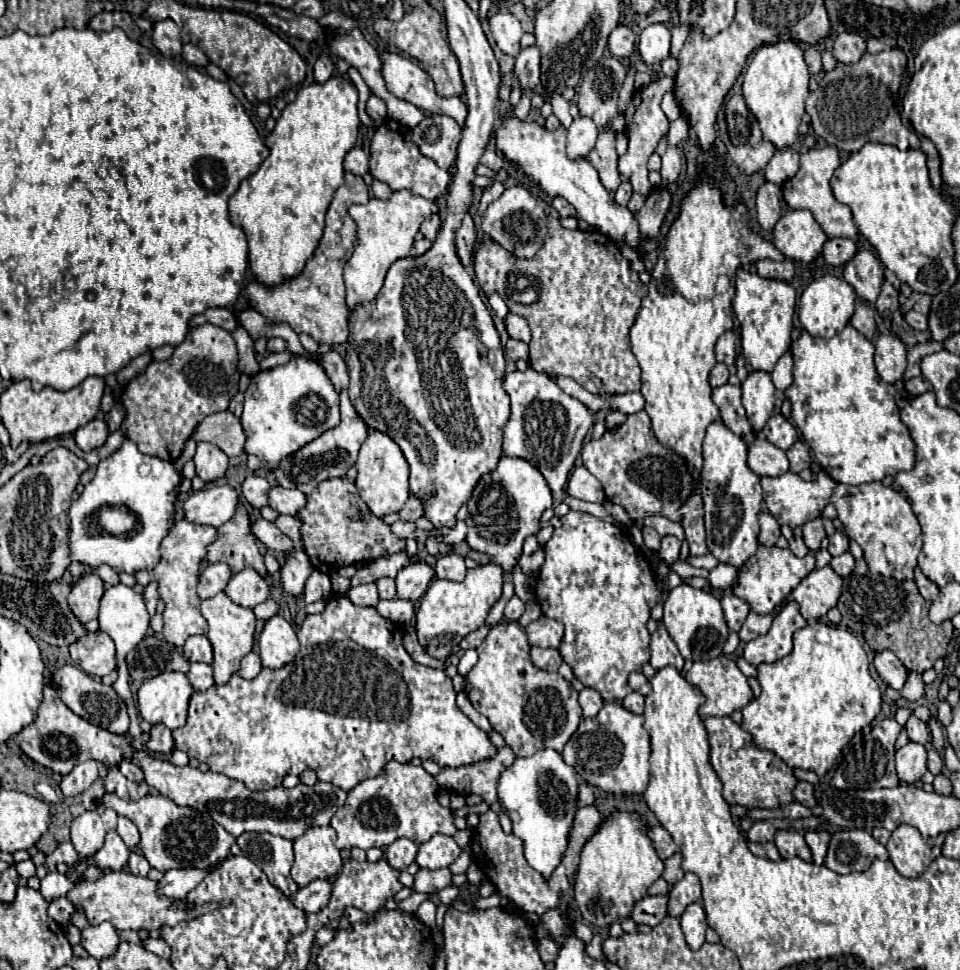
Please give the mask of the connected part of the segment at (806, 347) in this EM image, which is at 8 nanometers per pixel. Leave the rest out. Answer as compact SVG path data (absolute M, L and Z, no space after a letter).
M846 325L832 339L812 337L802 331L802 337L790 347L794 355L794 383L786 391L792 401L792 423L810 445L822 469L838 483L862 485L880 481L884 475L896 475L914 467L914 441L908 427L900 421L900 411L894 401L894 385L884 383L874 367L874 343Z

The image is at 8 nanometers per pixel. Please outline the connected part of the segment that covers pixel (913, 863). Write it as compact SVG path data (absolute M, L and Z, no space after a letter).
M898 825L898 829L892 831L886 849L896 871L904 877L920 877L932 863L930 845L912 825Z

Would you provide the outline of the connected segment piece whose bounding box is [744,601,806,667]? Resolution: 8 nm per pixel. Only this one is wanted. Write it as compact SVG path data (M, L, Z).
M786 603L774 617L772 627L766 635L758 635L748 641L744 647L744 659L758 667L760 663L774 663L792 651L792 635L794 631L806 627L806 619L802 617L798 603Z

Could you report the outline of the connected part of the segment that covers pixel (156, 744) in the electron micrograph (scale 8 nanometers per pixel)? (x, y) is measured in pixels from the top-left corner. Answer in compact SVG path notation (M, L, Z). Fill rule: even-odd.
M154 725L150 731L150 739L148 739L146 747L152 753L172 753L172 749L174 749L172 731L164 725Z

